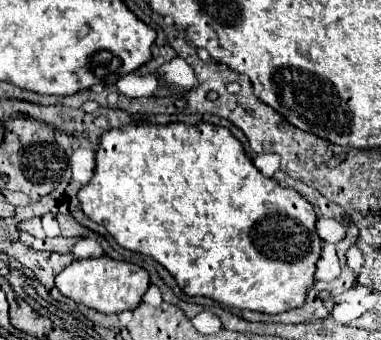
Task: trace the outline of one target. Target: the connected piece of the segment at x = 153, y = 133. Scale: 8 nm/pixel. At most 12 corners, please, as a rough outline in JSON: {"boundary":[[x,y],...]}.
{"boundary":[[124,125],[78,191],[186,295],[274,315],[314,207],[226,127]]}

